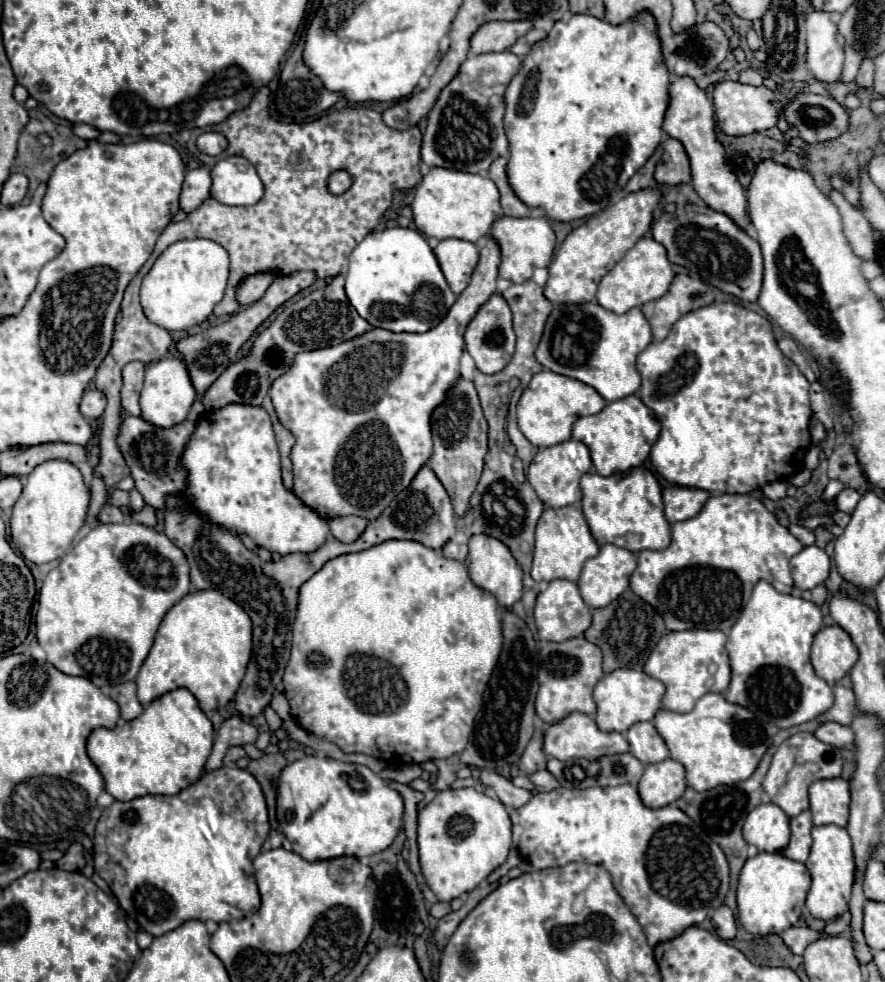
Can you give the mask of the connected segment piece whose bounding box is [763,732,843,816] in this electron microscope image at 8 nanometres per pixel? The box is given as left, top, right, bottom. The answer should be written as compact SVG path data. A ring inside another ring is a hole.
M797 732L795 736L787 738L773 754L771 768L763 780L763 790L769 794L773 804L783 808L787 816L797 816L799 812L809 810L809 784L821 778L837 778L841 774L841 766L843 760L839 748L823 744L811 732Z

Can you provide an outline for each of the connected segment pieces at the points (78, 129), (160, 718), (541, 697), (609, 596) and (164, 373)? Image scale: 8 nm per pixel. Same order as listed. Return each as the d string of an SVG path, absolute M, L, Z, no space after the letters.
M75 124L73 126L73 132L79 138L83 138L84 140L97 140L98 136L100 135L100 131L96 128L86 125L86 124Z
M177 688L153 700L139 718L125 722L115 728L95 728L87 738L87 754L97 766L105 780L105 792L115 800L129 802L149 794L177 794L183 788L191 786L203 774L203 766L211 754L213 746L213 726L209 718L201 712L195 696L187 688Z
M569 638L565 642L543 642L541 644L541 668L537 674L539 692L535 700L535 714L545 724L555 724L569 716L571 712L583 712L593 716L597 706L593 702L593 688L601 680L601 652L595 644L579 638Z
M613 544L601 546L599 556L585 562L577 582L585 604L591 608L603 608L611 604L627 590L635 566L637 558L633 552Z
M163 358L159 362L151 362L145 368L145 384L139 396L139 406L141 406L141 418L157 428L171 428L181 424L193 402L197 398L195 388L191 388L191 380L187 376L187 368L183 360L179 358Z

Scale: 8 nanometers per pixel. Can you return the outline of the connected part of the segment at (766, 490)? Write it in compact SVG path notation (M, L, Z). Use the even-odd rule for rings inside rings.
M777 480L777 482L769 482L761 486L761 494L769 500L783 500L787 496L787 482Z

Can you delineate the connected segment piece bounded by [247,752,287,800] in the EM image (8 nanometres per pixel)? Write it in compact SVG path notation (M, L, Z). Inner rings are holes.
M263 754L259 760L249 762L249 772L259 780L263 794L267 800L275 800L275 788L277 788L277 778L281 770L285 768L285 758L283 754Z

